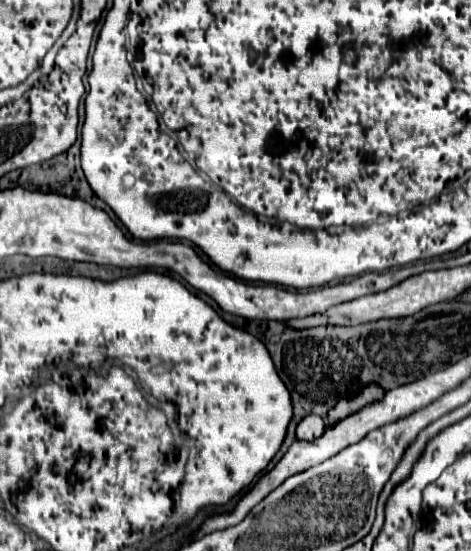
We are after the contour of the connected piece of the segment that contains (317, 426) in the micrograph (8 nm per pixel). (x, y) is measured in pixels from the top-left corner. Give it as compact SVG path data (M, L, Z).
M310 414L310 416L306 416L306 418L296 426L296 438L298 438L298 440L314 440L314 438L318 438L318 436L324 434L324 426L326 426L324 418Z

